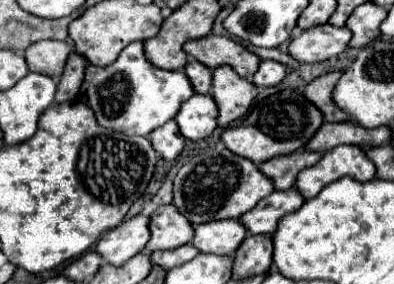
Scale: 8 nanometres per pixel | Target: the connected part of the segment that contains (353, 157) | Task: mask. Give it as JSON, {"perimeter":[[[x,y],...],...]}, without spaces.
{"perimeter":[[[336,146],[322,156],[322,160],[298,174],[296,188],[310,200],[330,182],[350,176],[358,182],[368,182],[376,176],[374,162],[366,156],[360,146]]]}

